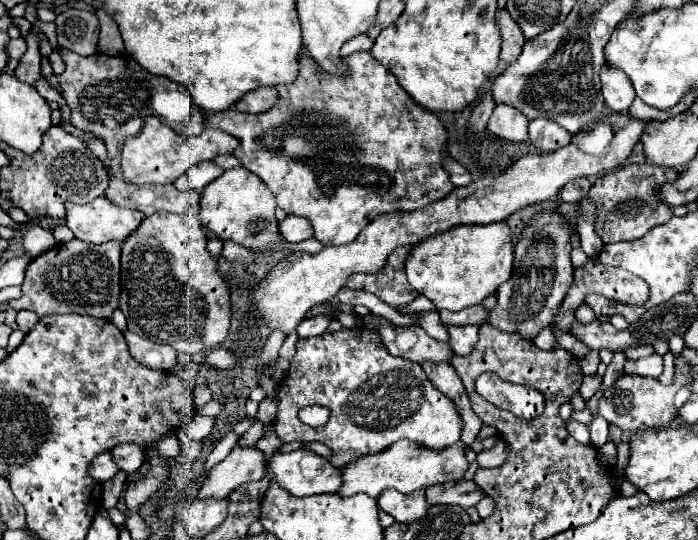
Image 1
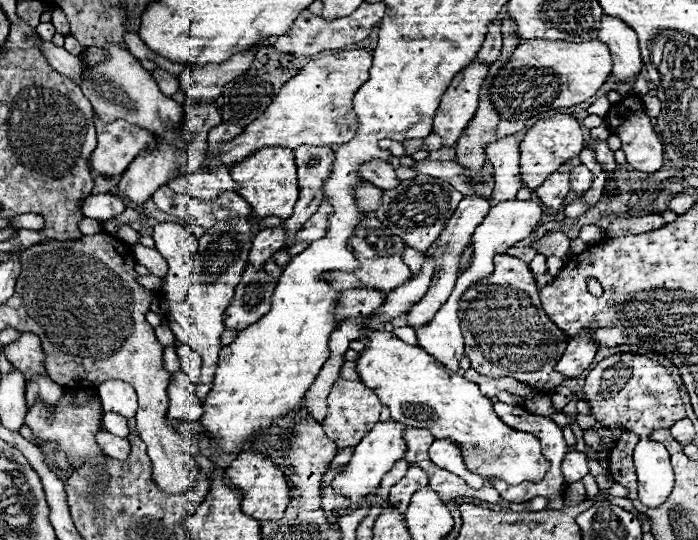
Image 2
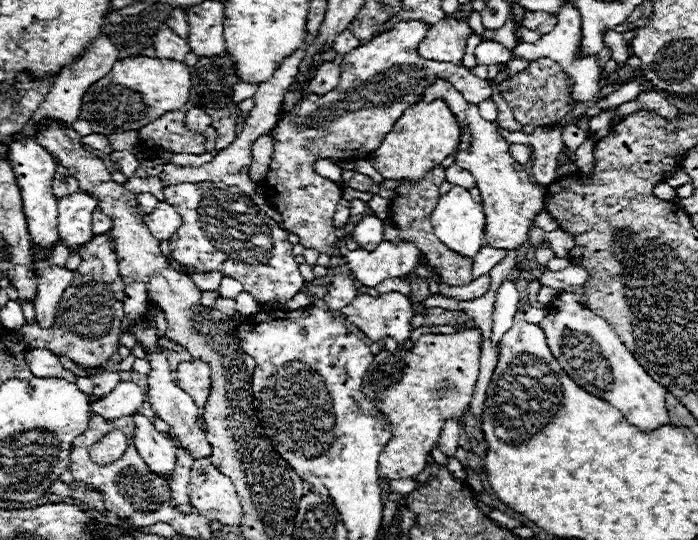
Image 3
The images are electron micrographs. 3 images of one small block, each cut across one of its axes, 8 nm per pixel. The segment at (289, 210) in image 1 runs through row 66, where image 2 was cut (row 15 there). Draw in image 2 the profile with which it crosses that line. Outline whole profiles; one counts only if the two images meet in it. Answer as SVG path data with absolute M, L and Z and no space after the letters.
M362 2L360 8L356 12L352 12L346 18L336 18L336 20L324 20L322 16L314 16L310 10L304 10L292 24L290 32L282 34L282 36L270 36L268 44L272 48L276 48L278 52L286 52L286 54L294 54L294 56L312 56L324 50L338 50L356 42L362 42L364 38L368 38L372 34L372 30L376 28L376 24L380 24L380 20L386 14L386 4L378 2L378 4L368 4Z

